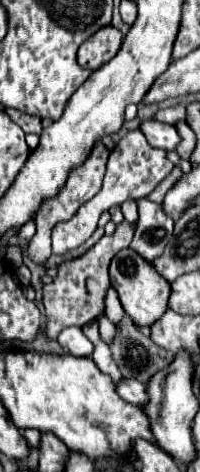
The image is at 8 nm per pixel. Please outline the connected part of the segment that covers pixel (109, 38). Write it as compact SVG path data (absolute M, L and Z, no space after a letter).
M105 26L81 44L77 62L87 70L99 70L119 52L121 40L123 36L115 26Z

